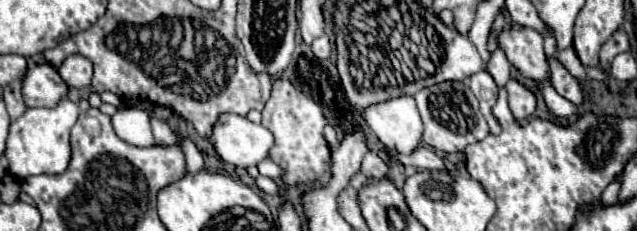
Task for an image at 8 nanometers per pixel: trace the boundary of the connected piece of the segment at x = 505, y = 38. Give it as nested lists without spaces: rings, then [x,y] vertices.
[[[534,28],[504,30],[498,38],[498,46],[504,50],[508,62],[524,76],[542,80],[548,74],[544,36]]]

